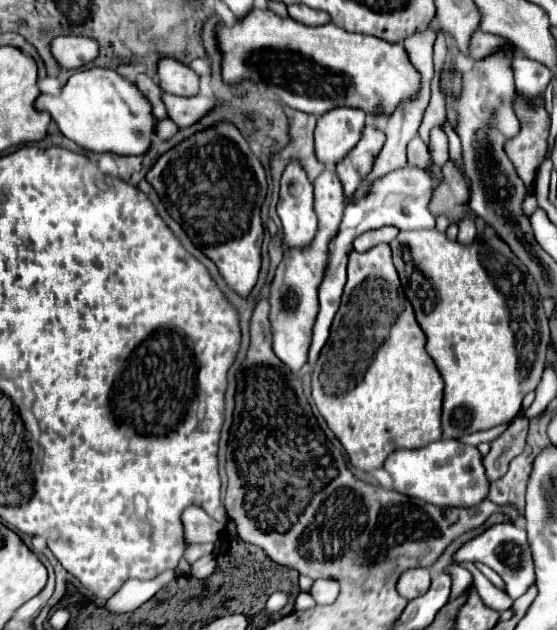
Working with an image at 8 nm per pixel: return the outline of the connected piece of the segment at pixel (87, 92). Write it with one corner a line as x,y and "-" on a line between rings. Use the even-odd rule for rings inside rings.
92,67
76,71
62,87
60,95
40,95
34,103
38,111
50,113
60,133
76,145
96,153
138,155
150,147
156,119
152,117
150,103
142,99
138,87
110,69

